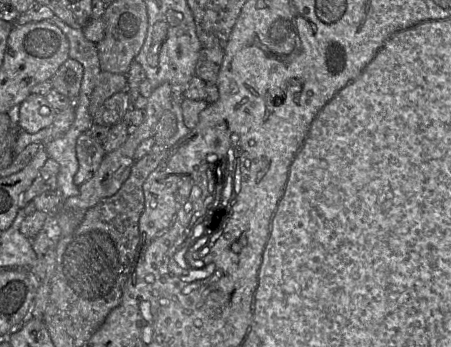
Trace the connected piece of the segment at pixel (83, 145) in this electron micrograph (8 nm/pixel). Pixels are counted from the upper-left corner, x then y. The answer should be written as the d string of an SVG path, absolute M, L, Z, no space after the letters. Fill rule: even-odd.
M90 131L83 132L76 144L79 169L74 181L77 186L93 177L98 170L106 152L103 144L99 142Z

